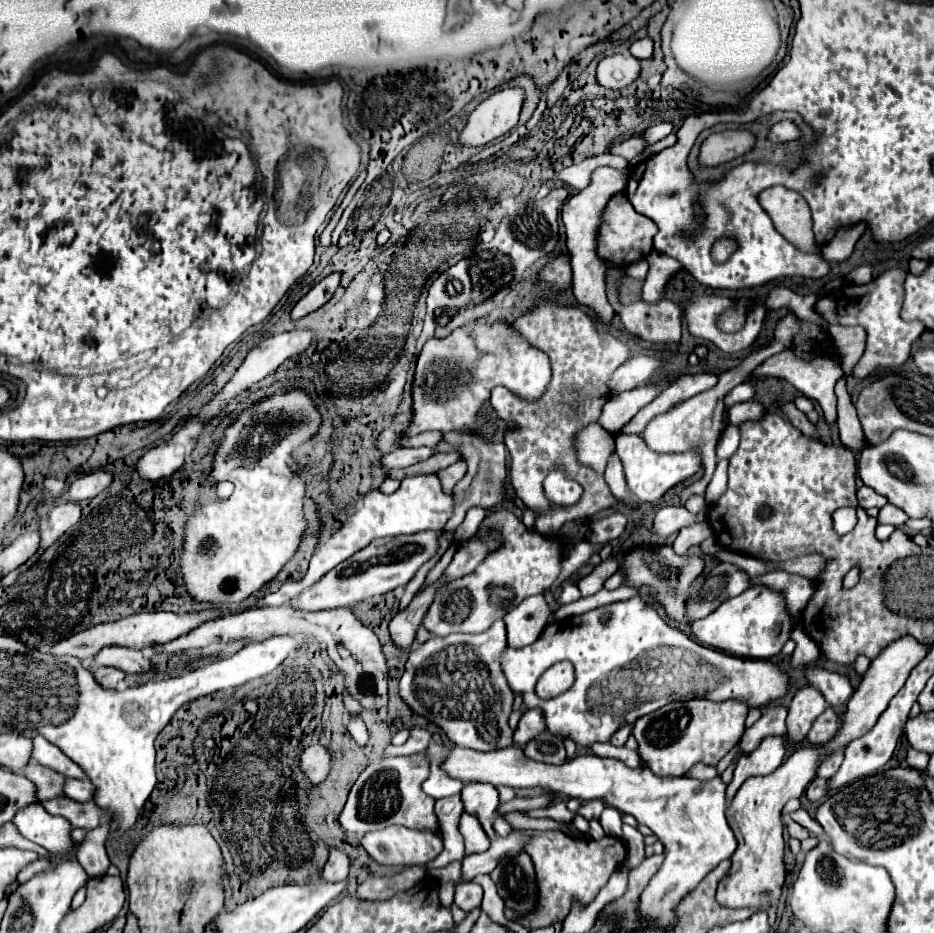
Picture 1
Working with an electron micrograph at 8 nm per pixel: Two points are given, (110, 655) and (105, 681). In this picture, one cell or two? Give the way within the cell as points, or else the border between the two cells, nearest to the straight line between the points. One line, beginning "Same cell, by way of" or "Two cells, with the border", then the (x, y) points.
Two cells, with the border (95, 666), (119, 668), (119, 670), (123, 670), (123, 672), (126, 672), (128, 675)

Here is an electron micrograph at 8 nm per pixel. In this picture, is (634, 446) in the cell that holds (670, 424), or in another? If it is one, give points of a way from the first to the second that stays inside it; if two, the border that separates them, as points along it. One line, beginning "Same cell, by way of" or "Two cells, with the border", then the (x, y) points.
Two cells, with the border (639, 434), (645, 441), (645, 444), (647, 444), (648, 449), (651, 449), (653, 452), (659, 454), (694, 452), (698, 454), (703, 464), (702, 471)

